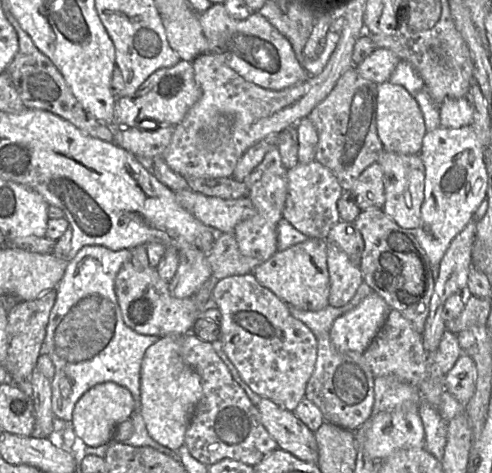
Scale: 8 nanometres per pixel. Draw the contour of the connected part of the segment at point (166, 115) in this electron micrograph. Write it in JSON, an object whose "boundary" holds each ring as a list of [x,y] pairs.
{"boundary":[[[180,60],[174,66],[153,72],[131,96],[117,98],[113,126],[116,128],[137,127],[143,130],[175,126],[199,100],[201,93],[194,79],[192,61]]]}

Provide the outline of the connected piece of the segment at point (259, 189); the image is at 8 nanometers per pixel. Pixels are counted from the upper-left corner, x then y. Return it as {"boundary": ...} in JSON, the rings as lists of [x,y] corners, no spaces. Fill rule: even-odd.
{"boundary":[[[278,147],[272,148],[262,162],[243,180],[248,189],[248,197],[254,208],[255,215],[239,222],[234,235],[242,255],[255,258],[263,263],[277,252],[277,227],[283,218],[288,194],[288,170],[281,161]]]}

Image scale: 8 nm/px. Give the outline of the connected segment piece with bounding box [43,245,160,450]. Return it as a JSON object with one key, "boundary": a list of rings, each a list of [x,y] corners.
{"boundary":[[[85,245],[69,260],[56,288],[57,297],[49,316],[43,352],[49,354],[55,368],[51,380],[55,417],[70,423],[75,404],[81,396],[99,383],[112,381],[126,387],[135,401],[135,410],[130,417],[134,432],[123,443],[157,450],[160,444],[149,435],[139,403],[142,359],[145,351],[160,337],[142,335],[128,327],[115,293],[117,273],[131,258],[131,249],[112,250],[102,245]]]}

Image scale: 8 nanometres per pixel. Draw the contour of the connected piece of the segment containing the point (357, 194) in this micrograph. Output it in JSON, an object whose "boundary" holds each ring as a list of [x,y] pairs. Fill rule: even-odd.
{"boundary":[[[376,162],[366,168],[356,180],[351,192],[361,211],[383,209],[385,191],[381,166]]]}

